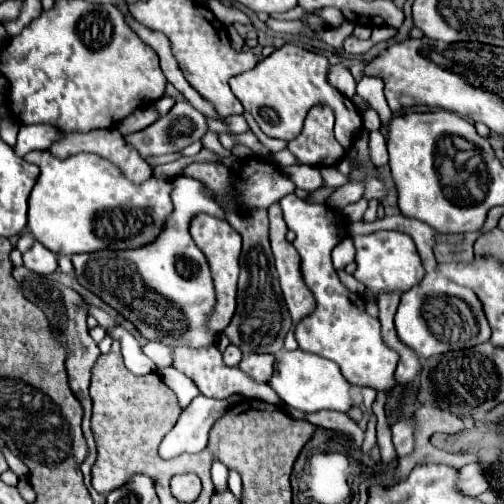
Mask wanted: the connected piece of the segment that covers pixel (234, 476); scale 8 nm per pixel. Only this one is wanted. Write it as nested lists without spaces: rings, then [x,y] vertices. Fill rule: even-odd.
[[[230,470],[228,486],[230,486],[230,492],[234,494],[234,498],[240,502],[240,500],[242,500],[242,482],[240,482],[240,474],[238,474],[238,472],[232,472],[232,470]]]

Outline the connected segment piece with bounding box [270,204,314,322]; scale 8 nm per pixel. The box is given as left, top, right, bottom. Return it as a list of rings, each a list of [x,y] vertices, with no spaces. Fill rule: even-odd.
[[[278,204],[270,208],[270,244],[274,266],[278,272],[280,287],[294,322],[300,322],[314,308],[314,298],[310,290],[302,284],[300,256],[286,240],[286,222]]]

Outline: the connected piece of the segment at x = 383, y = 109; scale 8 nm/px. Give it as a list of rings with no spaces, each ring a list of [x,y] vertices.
[[[363,76],[356,84],[356,92],[368,102],[370,108],[378,110],[382,122],[388,122],[392,118],[392,110],[388,108],[386,98],[384,98],[384,82],[382,79],[375,78],[378,77]]]

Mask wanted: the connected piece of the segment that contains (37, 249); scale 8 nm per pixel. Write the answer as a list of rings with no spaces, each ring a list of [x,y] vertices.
[[[34,242],[32,248],[22,254],[22,260],[24,260],[24,268],[42,276],[52,274],[58,268],[58,256],[52,254],[48,248],[40,246],[38,242]]]

